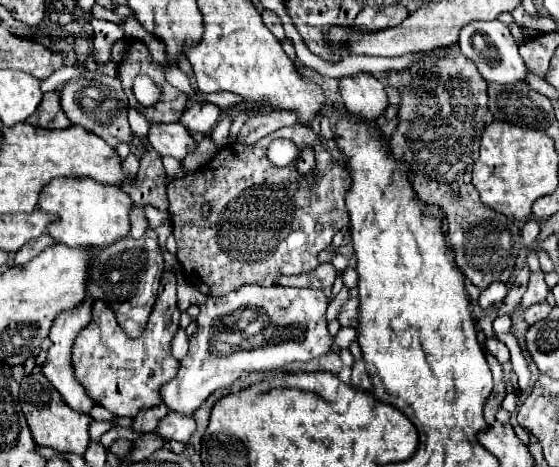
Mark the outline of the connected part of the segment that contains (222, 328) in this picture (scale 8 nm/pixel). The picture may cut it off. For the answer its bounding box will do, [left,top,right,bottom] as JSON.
[161,286,333,414]

